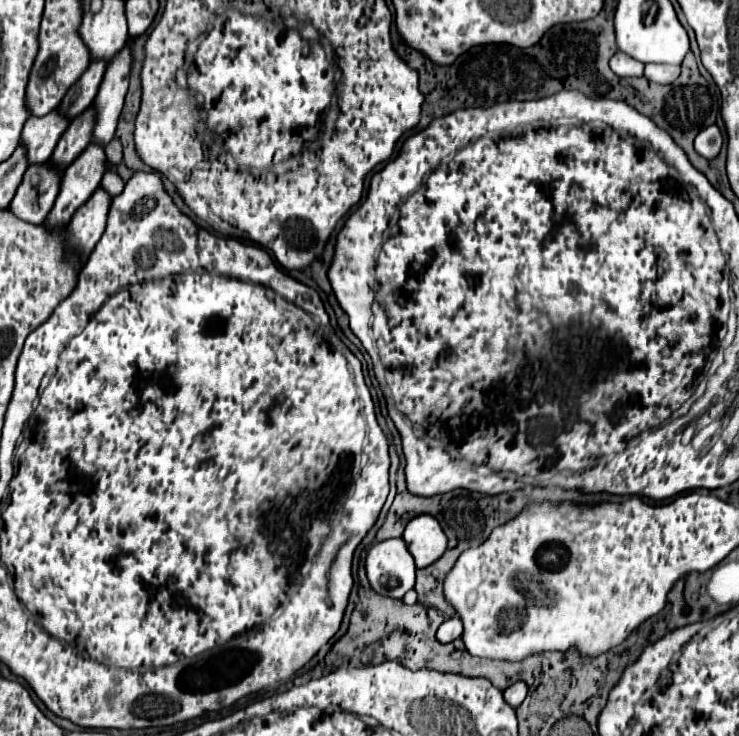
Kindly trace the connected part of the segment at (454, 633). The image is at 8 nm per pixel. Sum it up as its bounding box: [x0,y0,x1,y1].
[436,617,462,643]

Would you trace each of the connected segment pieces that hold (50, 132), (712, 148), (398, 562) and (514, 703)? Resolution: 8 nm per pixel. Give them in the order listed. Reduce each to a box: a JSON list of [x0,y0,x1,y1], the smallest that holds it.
[[22,109,68,163],[694,125,722,159],[366,539,416,599],[504,681,528,707]]

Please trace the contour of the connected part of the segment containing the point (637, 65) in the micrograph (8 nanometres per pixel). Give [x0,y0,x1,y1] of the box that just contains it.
[610,51,644,77]

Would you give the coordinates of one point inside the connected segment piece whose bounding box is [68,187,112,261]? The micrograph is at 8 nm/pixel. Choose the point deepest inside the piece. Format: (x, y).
(86, 227)

